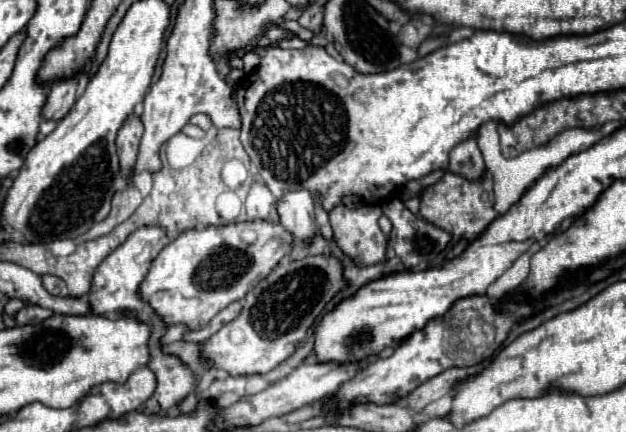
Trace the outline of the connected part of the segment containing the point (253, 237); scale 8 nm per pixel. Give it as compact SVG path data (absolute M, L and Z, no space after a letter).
M245 221L185 231L153 259L151 271L143 281L143 299L167 319L167 325L185 323L189 329L199 329L229 303L243 299L283 257L291 255L293 245L293 233L281 223L271 221Z

